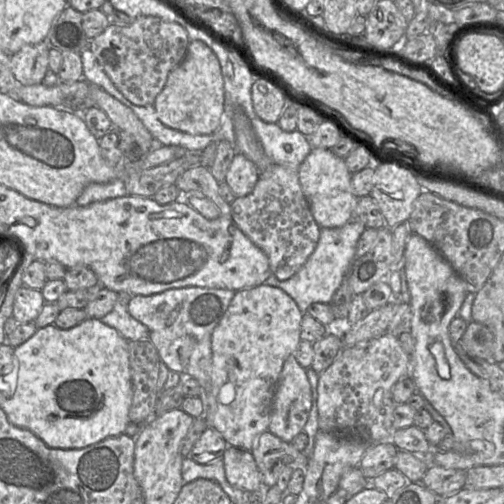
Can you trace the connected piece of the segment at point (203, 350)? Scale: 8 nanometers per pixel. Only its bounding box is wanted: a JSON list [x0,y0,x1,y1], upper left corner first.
[127,288,234,412]

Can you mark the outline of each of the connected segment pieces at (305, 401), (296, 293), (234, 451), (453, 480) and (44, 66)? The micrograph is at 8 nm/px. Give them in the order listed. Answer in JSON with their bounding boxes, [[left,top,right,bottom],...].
[[268,355,312,443],[263,218,366,314],[222,446,265,492],[421,466,466,498],[11,40,50,85]]

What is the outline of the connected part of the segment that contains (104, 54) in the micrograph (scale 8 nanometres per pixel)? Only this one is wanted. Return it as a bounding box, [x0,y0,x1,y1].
[88,16,190,106]

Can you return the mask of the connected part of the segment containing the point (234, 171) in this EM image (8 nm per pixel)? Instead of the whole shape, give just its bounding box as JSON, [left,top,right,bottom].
[225,153,259,198]

